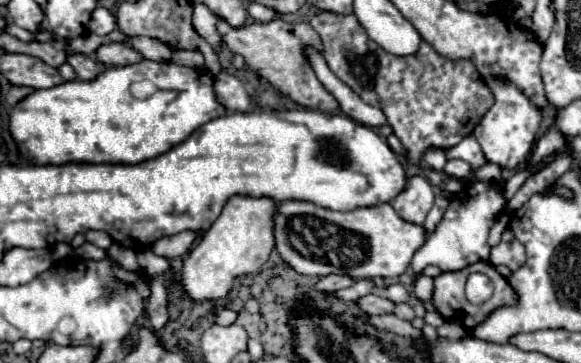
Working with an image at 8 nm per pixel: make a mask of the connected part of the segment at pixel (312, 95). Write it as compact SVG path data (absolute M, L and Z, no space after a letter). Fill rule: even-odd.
M218 18L218 34L222 38L222 44L232 50L234 54L244 56L246 66L250 66L254 72L258 72L264 80L270 82L272 88L280 90L286 94L290 100L296 104L310 108L310 110L320 110L320 112L336 112L338 102L332 98L332 94L326 92L326 88L318 82L314 76L314 70L310 68L306 60L304 46L314 46L316 50L322 50L320 36L314 32L310 24L290 24L284 20L272 20L272 22L252 22L244 24L240 28L232 28L224 18Z

